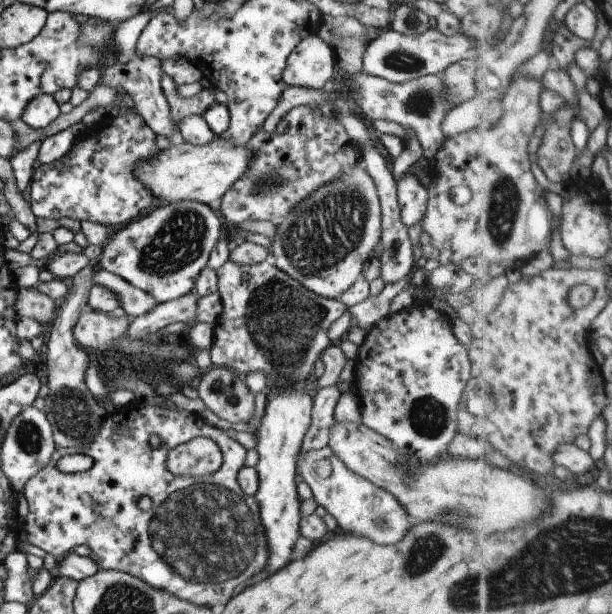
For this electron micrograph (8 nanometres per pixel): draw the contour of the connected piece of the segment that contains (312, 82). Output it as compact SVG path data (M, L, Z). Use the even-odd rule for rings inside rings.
M312 34L301 39L291 51L282 78L288 87L324 89L333 78L335 62L332 47Z

